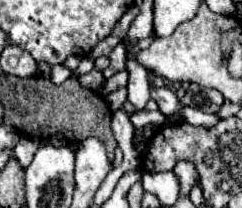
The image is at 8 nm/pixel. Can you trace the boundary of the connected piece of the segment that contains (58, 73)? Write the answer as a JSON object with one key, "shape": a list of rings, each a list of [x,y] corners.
{"shape":[[[54,65],[54,67],[52,67],[52,75],[50,75],[52,83],[60,85],[60,83],[64,83],[68,77],[72,77],[72,71],[66,69],[64,65]]]}

